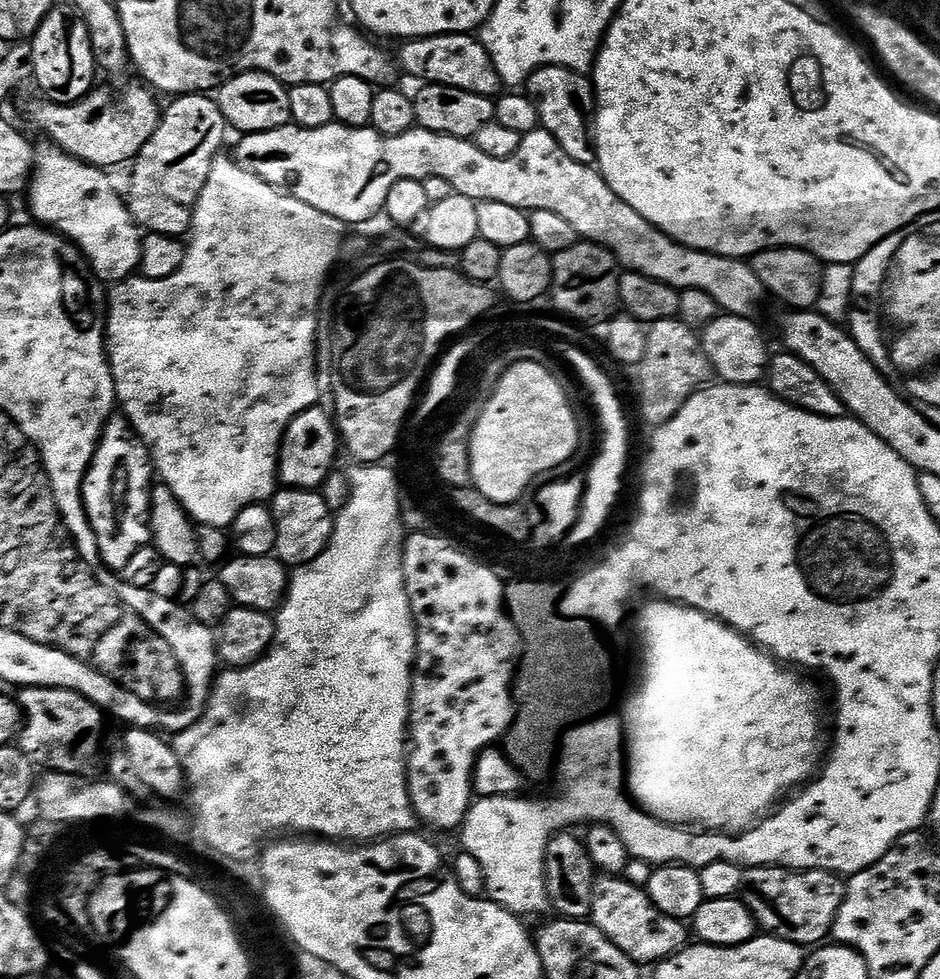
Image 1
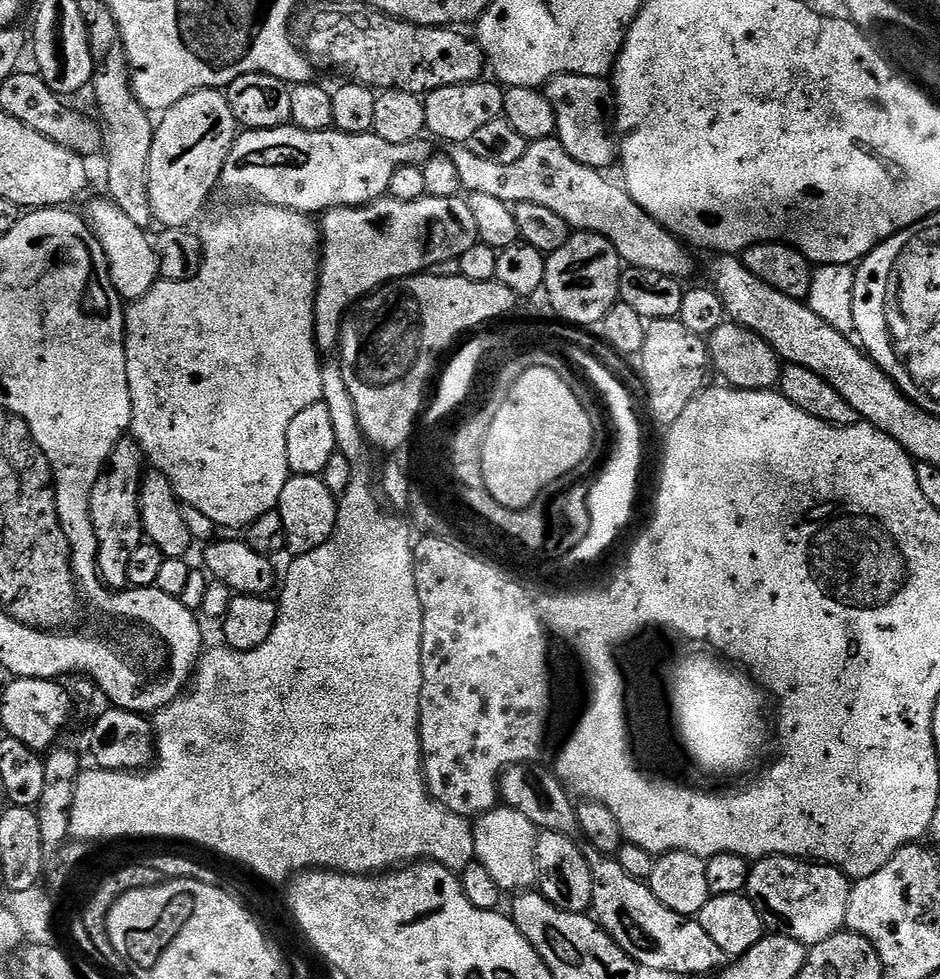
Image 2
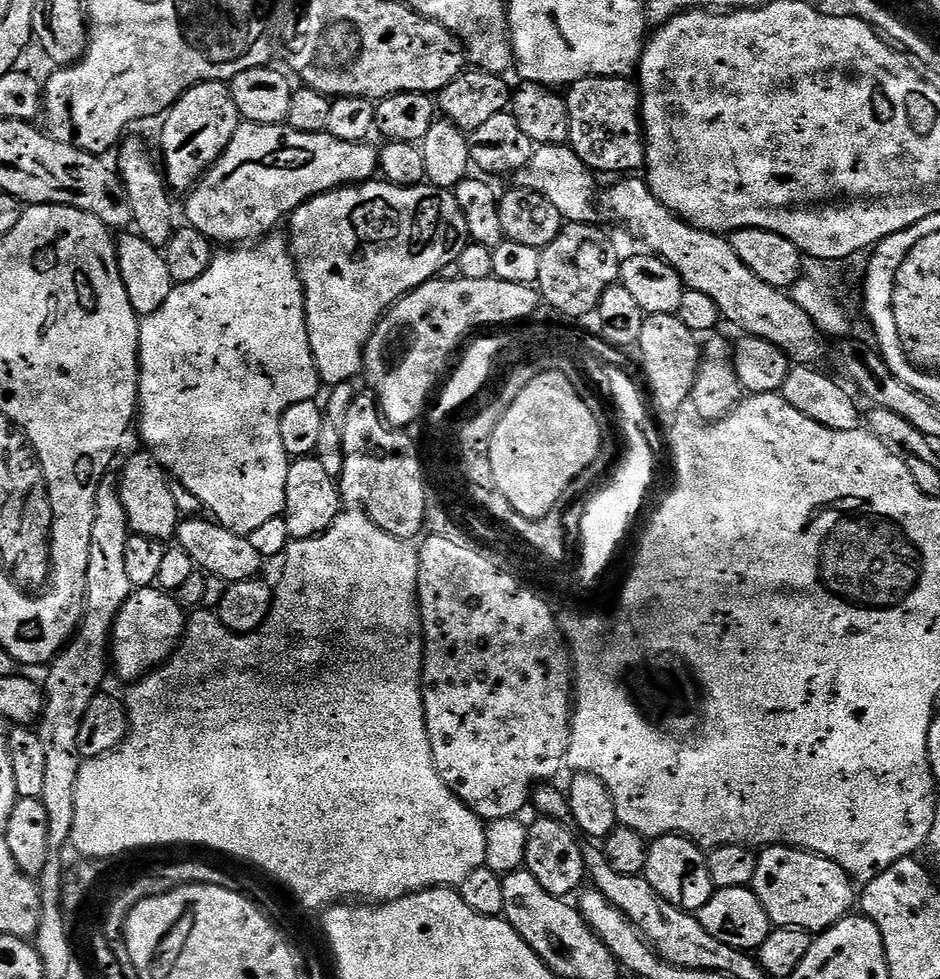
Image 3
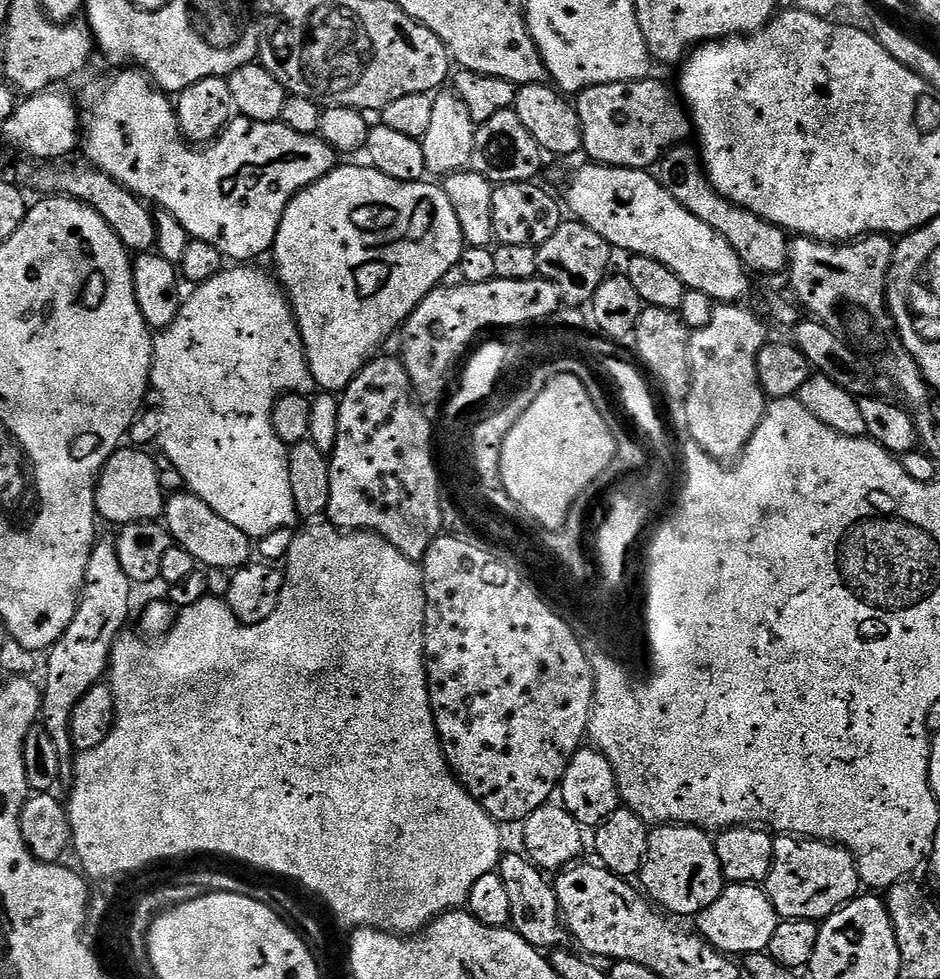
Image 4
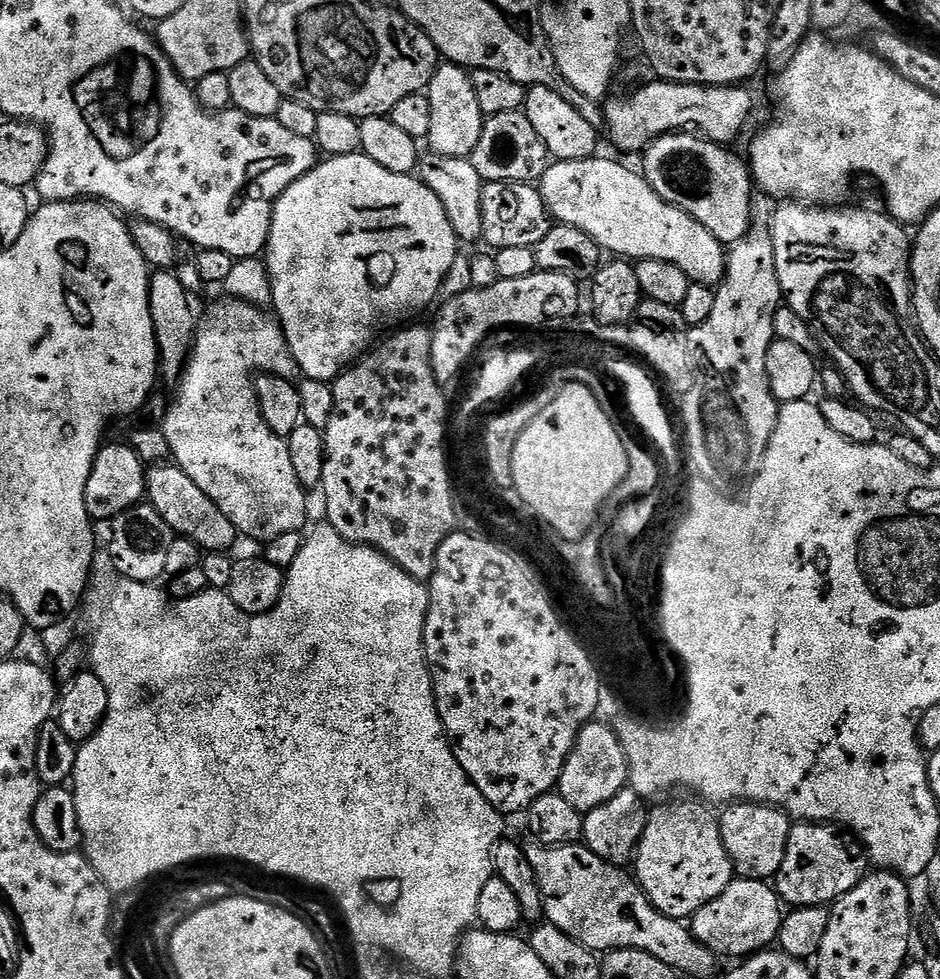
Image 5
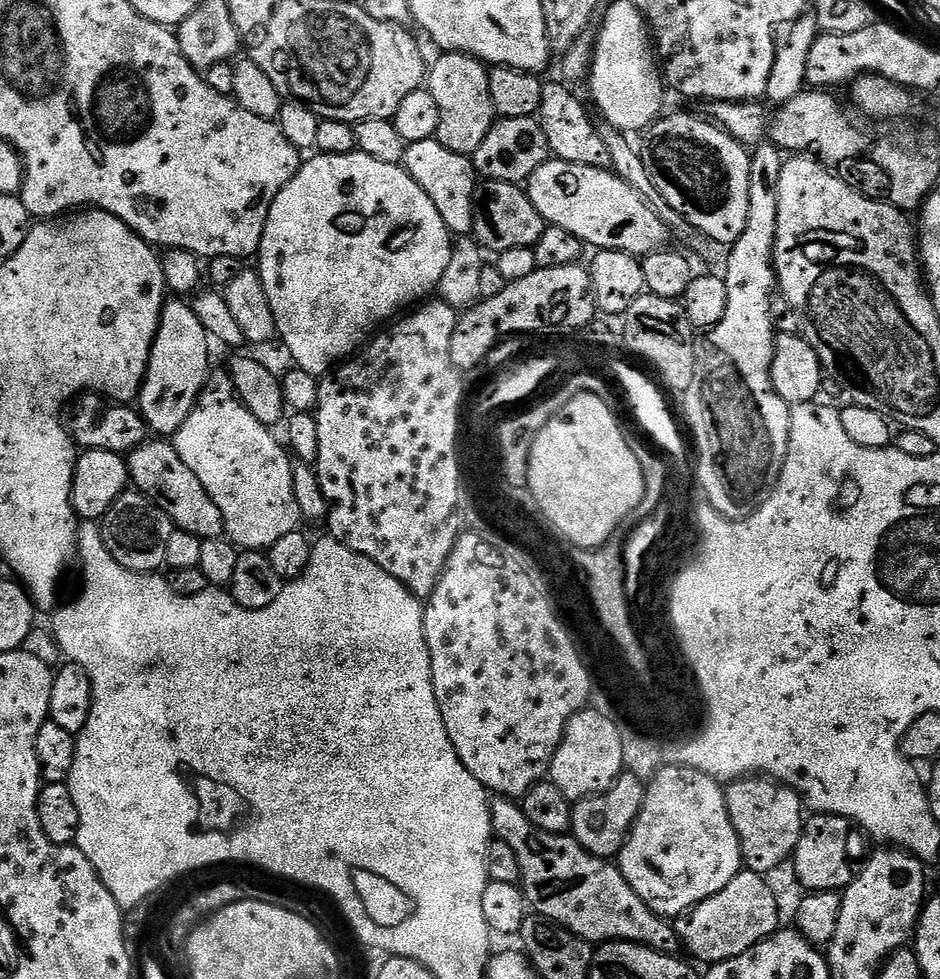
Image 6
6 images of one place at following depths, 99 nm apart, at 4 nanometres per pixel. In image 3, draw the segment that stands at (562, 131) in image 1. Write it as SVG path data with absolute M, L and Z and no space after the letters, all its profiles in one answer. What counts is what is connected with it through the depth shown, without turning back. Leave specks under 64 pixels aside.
M591 76L590 78L582 78L578 82L567 85L564 101L568 107L568 113L570 114L570 134L568 135L568 144L574 150L574 154L578 154L580 161L586 165L589 170L596 174L599 174L599 172L624 172L620 174L628 174L631 173L628 172L631 168L643 169L645 167L644 137L642 135L642 125L640 123L640 90L631 79L623 76Z

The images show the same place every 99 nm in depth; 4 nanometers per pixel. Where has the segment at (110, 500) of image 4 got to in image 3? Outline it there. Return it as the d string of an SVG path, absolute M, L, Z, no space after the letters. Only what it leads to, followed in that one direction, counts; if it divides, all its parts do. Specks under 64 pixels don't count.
M139 450L124 464L118 475L118 487L122 506L126 510L129 529L135 535L154 538L161 542L171 541L182 519L172 493L173 481L160 463L147 450Z

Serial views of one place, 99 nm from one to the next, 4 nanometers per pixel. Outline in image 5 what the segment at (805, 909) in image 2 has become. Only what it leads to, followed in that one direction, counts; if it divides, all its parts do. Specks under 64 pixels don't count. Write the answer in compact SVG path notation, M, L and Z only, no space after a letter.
M793 823L786 842L786 858L774 877L776 895L792 908L831 906L869 871L870 861L859 839L830 824Z

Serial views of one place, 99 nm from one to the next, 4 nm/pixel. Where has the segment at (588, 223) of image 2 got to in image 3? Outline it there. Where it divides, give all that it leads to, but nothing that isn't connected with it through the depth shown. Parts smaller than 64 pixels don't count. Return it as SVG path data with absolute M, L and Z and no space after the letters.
M541 144L533 147L530 162L522 166L514 173L515 187L534 190L547 198L558 214L564 216L565 221L574 224L586 224L593 219L596 208L592 203L597 203L596 184L593 173L574 154L574 150L568 144Z

